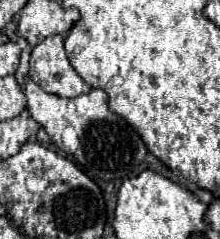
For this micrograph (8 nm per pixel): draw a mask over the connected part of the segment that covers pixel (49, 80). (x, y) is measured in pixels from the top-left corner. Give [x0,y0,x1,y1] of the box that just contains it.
[29,34,89,98]

